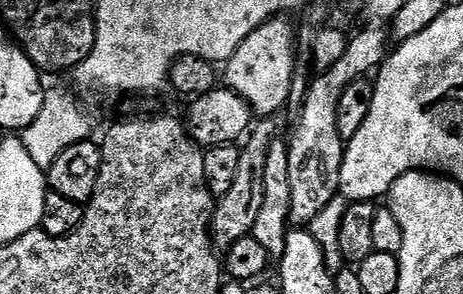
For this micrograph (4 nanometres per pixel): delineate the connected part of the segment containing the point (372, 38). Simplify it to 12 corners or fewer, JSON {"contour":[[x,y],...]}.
{"contour":[[372,23],[308,82],[295,118],[290,215],[311,226],[340,192],[338,99],[379,70],[387,28]]}

